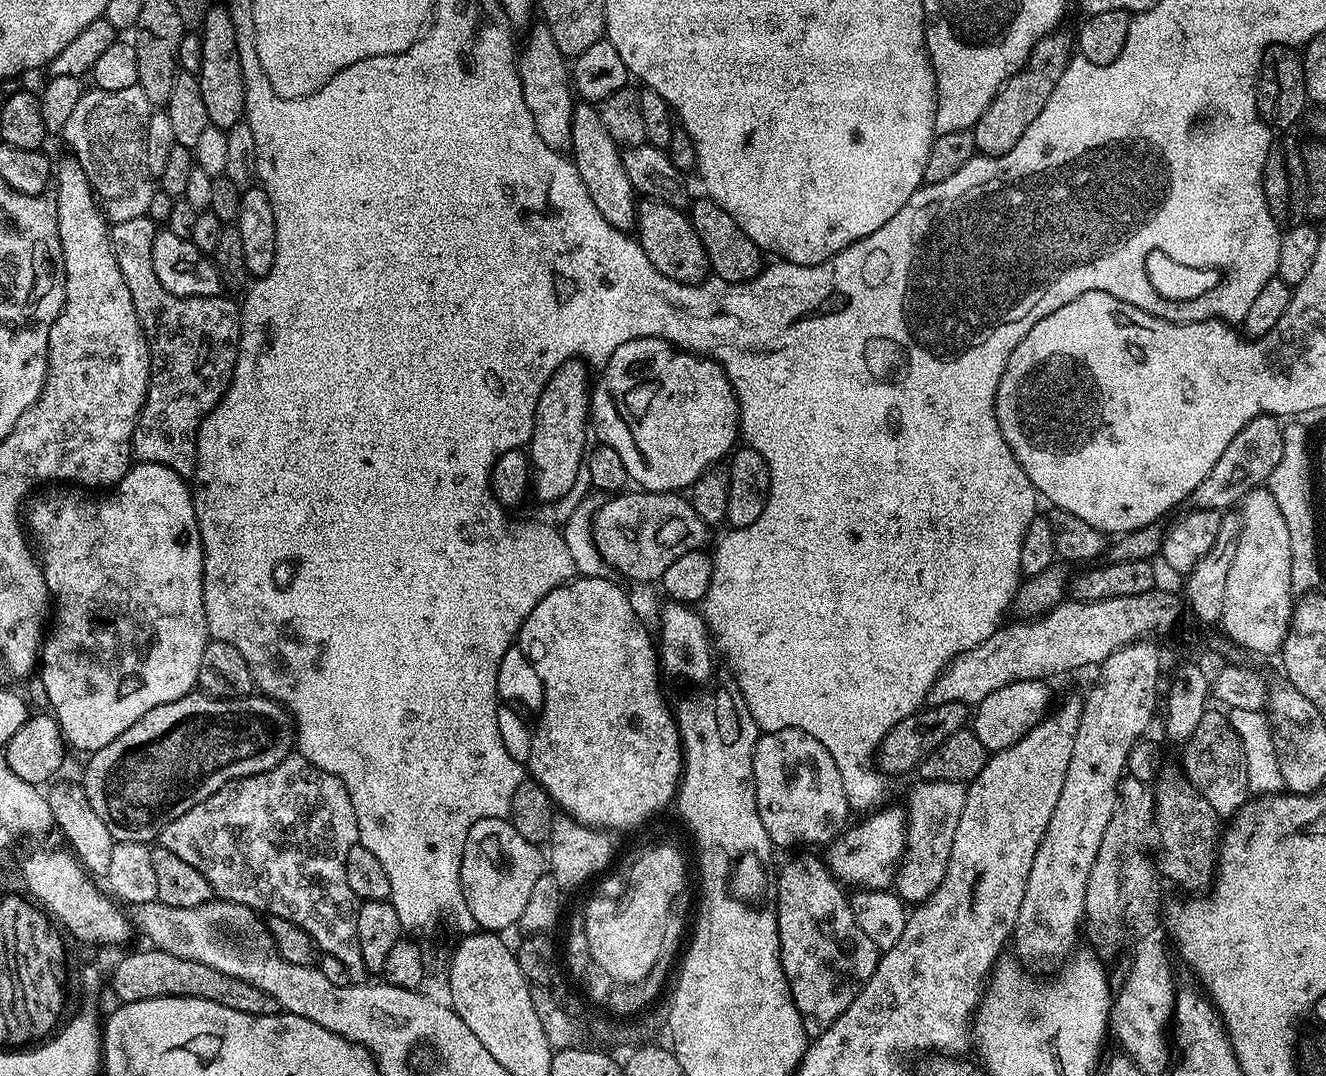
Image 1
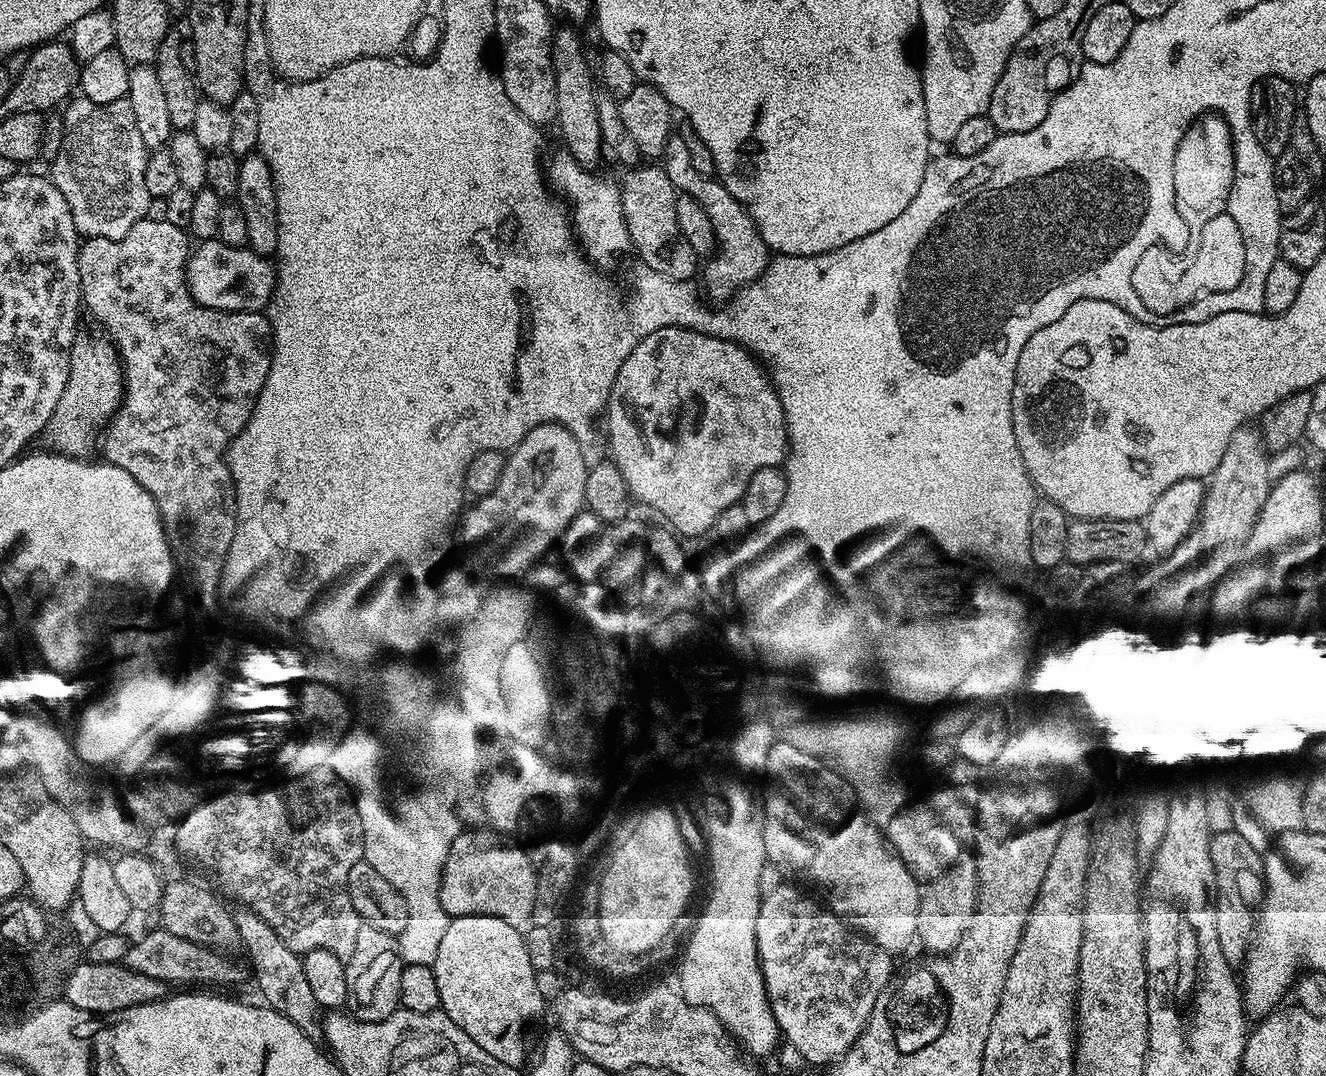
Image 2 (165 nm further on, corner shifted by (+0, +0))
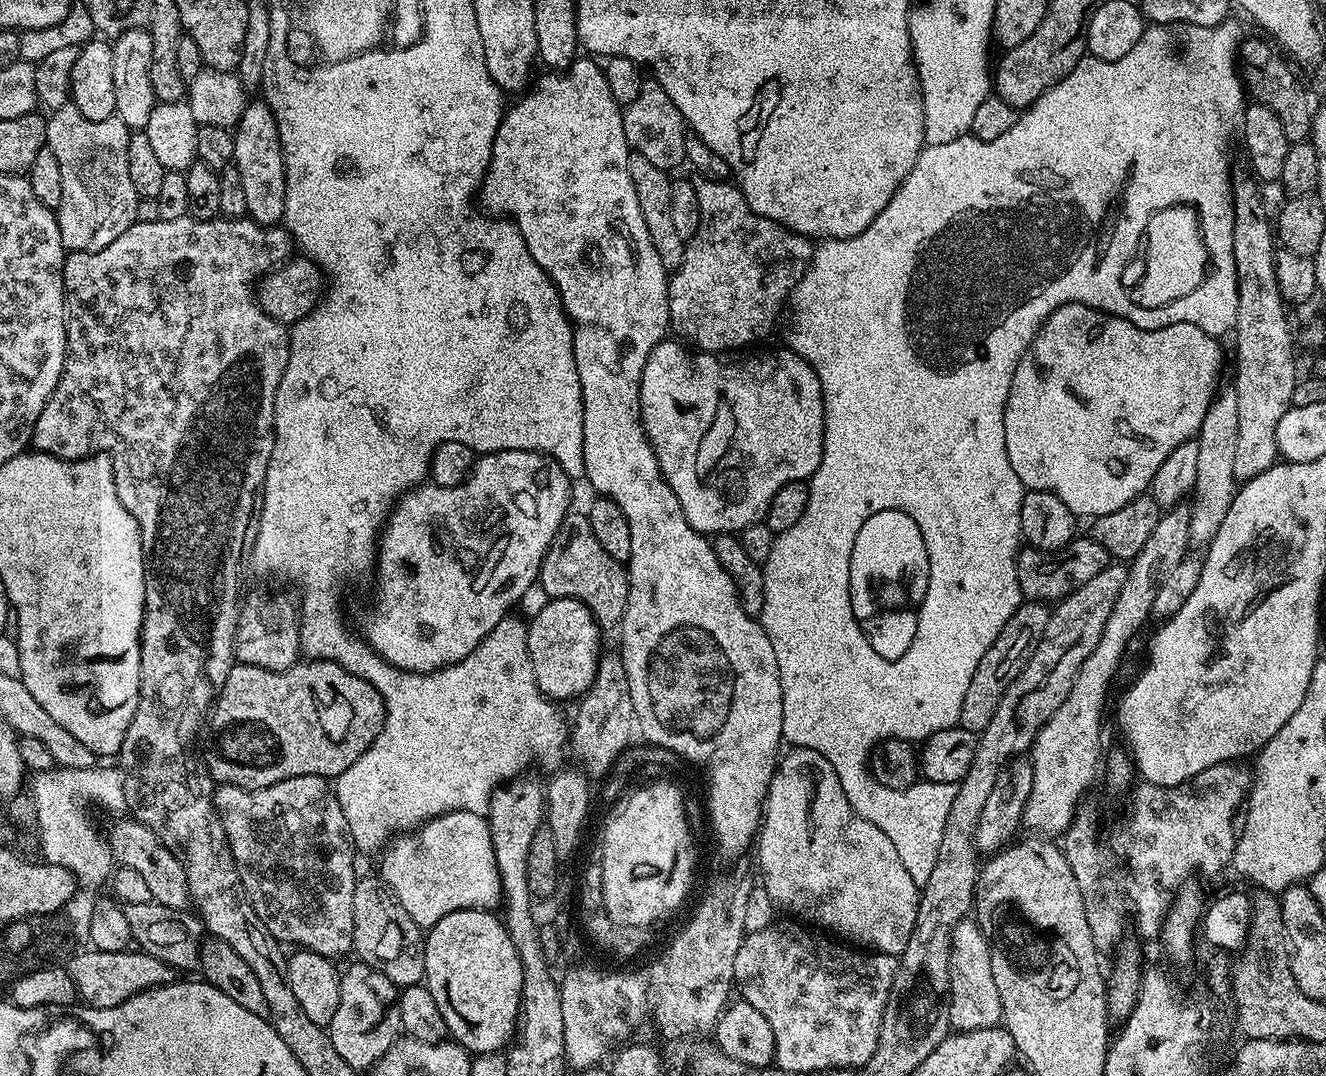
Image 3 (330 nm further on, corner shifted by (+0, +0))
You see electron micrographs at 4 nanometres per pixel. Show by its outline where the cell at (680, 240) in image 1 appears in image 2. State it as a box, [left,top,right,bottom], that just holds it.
[618,162,698,281]

